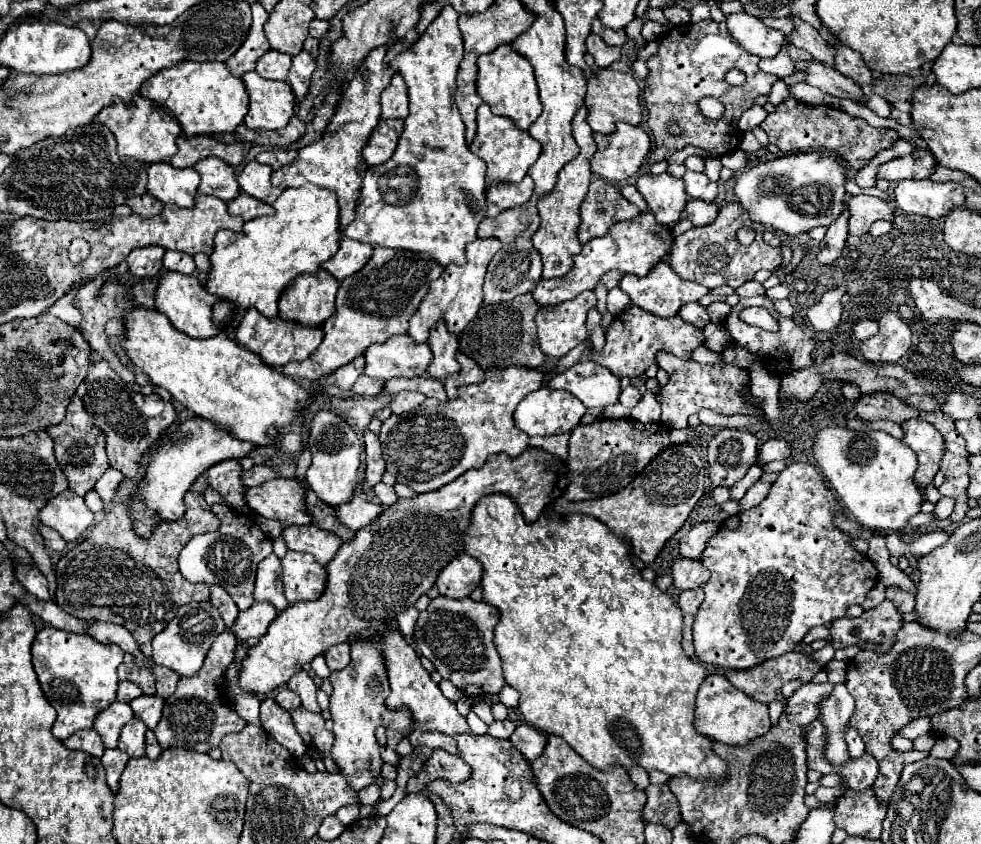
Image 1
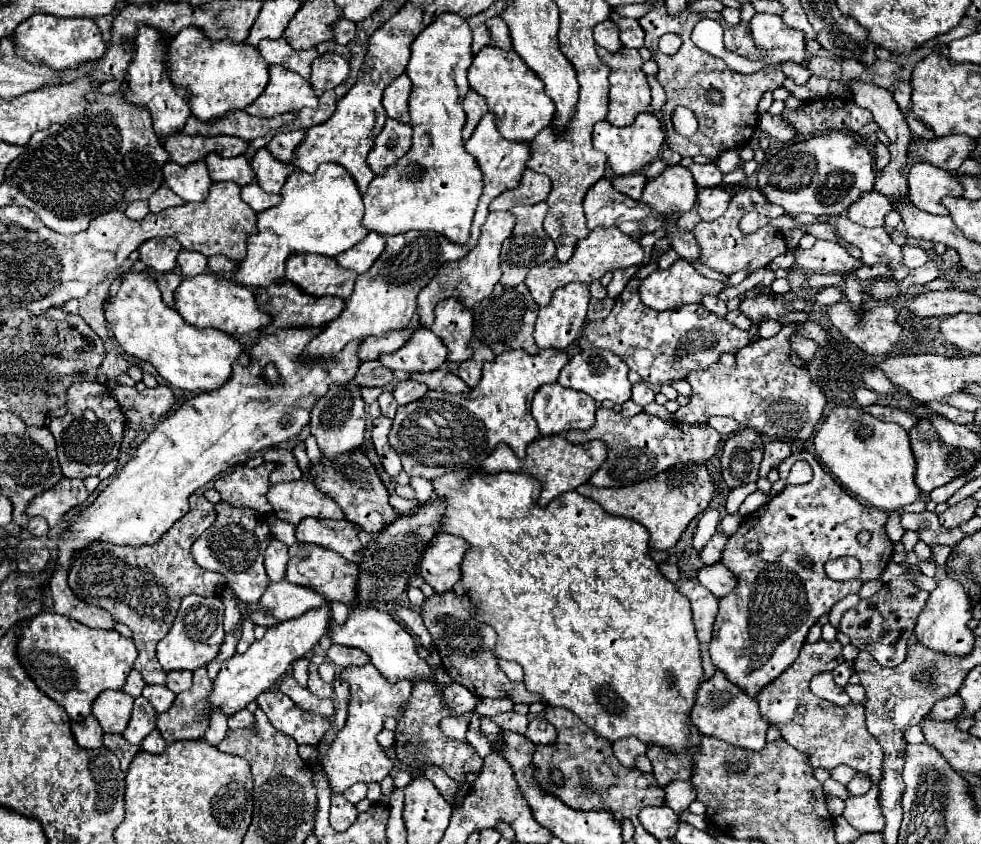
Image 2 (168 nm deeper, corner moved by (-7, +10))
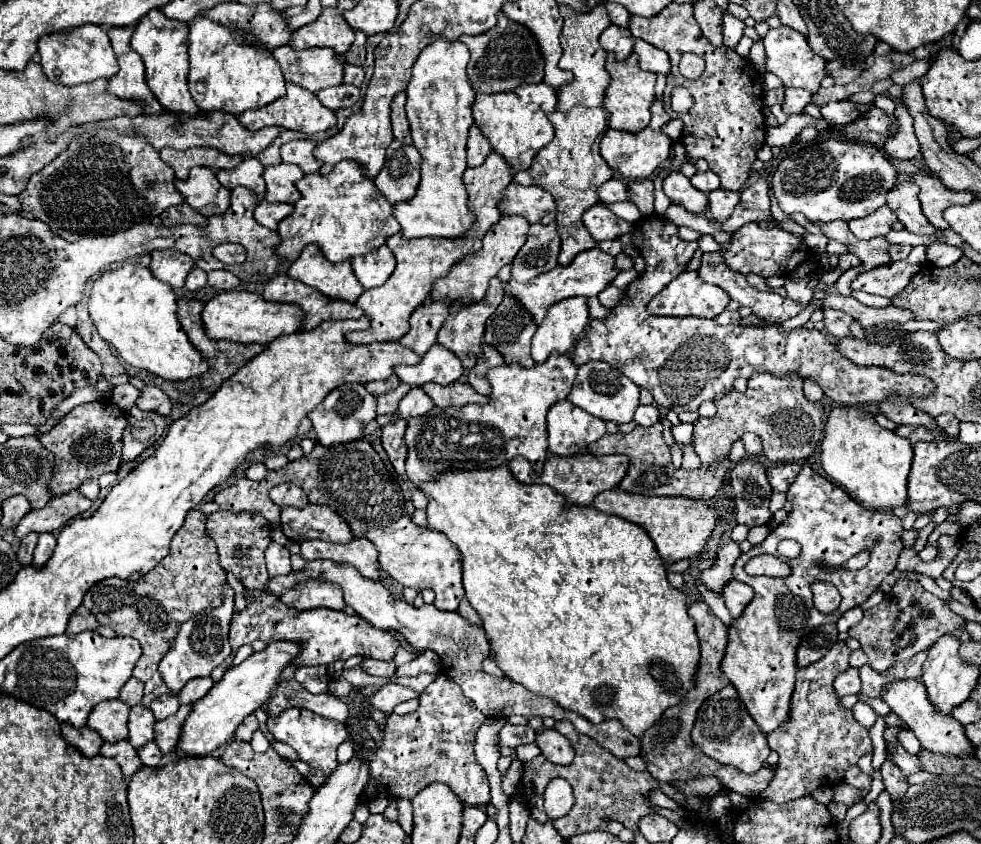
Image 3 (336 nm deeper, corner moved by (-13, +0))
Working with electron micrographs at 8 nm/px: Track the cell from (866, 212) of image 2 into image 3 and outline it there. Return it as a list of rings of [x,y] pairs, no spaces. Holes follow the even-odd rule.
[[[883,205],[881,209],[877,209],[867,217],[849,221],[849,229],[857,239],[873,239],[879,235],[887,235],[895,221],[897,221],[897,215],[887,205]]]

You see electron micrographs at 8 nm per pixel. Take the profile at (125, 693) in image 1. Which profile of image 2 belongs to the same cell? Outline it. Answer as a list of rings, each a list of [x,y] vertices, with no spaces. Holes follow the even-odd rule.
[[[131,671],[131,673],[127,675],[127,679],[125,679],[123,691],[125,691],[127,695],[131,695],[131,697],[139,697],[141,691],[143,691],[143,687],[145,687],[145,681],[143,681],[141,673],[139,673],[139,671]]]

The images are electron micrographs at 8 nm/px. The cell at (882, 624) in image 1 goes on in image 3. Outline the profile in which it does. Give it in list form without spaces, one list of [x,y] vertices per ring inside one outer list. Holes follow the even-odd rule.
[[[903,577],[889,593],[893,593],[893,597],[887,595],[877,607],[865,611],[863,619],[849,629],[849,637],[861,643],[861,649],[869,657],[869,665],[877,669],[877,673],[885,673],[895,663],[907,661],[915,653],[929,649],[929,645],[933,645],[941,633],[953,633],[965,623],[965,619],[945,607],[941,599],[925,591],[919,581]]]

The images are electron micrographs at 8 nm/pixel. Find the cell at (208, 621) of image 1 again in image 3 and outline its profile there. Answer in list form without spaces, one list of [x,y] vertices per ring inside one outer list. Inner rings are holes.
[[[225,585],[221,607],[199,611],[181,625],[179,635],[175,637],[171,649],[159,663],[161,679],[173,693],[179,693],[181,687],[193,677],[209,677],[211,671],[215,667],[219,667],[231,655],[231,645],[227,639],[231,617],[233,617],[233,589],[229,585]]]

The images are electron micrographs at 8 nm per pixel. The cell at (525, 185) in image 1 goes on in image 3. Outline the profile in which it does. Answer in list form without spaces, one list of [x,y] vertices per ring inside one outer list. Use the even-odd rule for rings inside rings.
[[[511,183],[509,189],[505,189],[505,201],[501,203],[503,215],[521,215],[529,223],[543,223],[555,219],[557,207],[555,199],[549,191],[543,187],[523,187],[519,183]]]

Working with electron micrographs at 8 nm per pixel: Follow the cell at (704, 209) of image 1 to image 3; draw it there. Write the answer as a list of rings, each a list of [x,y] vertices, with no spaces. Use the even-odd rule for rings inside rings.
[[[717,189],[717,191],[709,193],[707,197],[709,197],[709,205],[717,205],[717,207],[709,207],[709,211],[711,211],[713,221],[719,221],[719,223],[729,219],[735,205],[739,203],[739,193],[735,193],[735,191]]]

